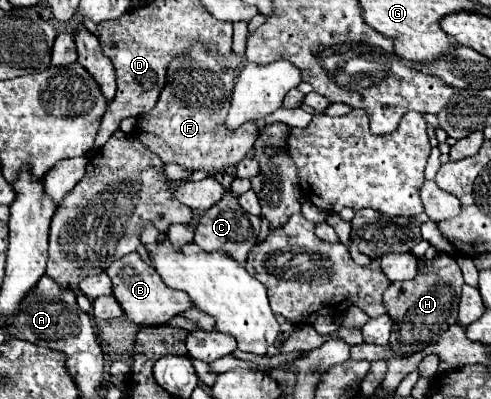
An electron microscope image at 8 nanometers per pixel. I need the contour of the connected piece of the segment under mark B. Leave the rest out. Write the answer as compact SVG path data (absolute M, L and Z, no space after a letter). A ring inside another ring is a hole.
M137 252L127 254L125 258L119 258L117 262L113 262L107 270L107 276L113 282L113 296L117 298L117 302L121 304L125 316L139 324L139 326L157 326L157 324L165 324L169 322L173 316L191 310L193 304L189 300L189 296L181 290L173 290L169 288L161 276L157 274L157 270L149 264L145 264L141 260L141 256Z

